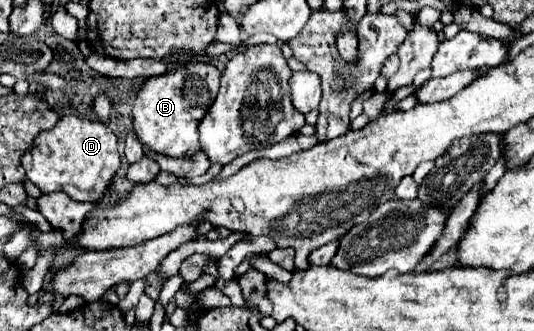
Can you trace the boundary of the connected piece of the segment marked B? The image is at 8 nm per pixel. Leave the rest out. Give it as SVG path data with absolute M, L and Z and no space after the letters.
M191 61L165 75L147 77L133 101L133 129L141 143L167 157L187 157L199 151L197 125L215 101L221 73L207 61Z

